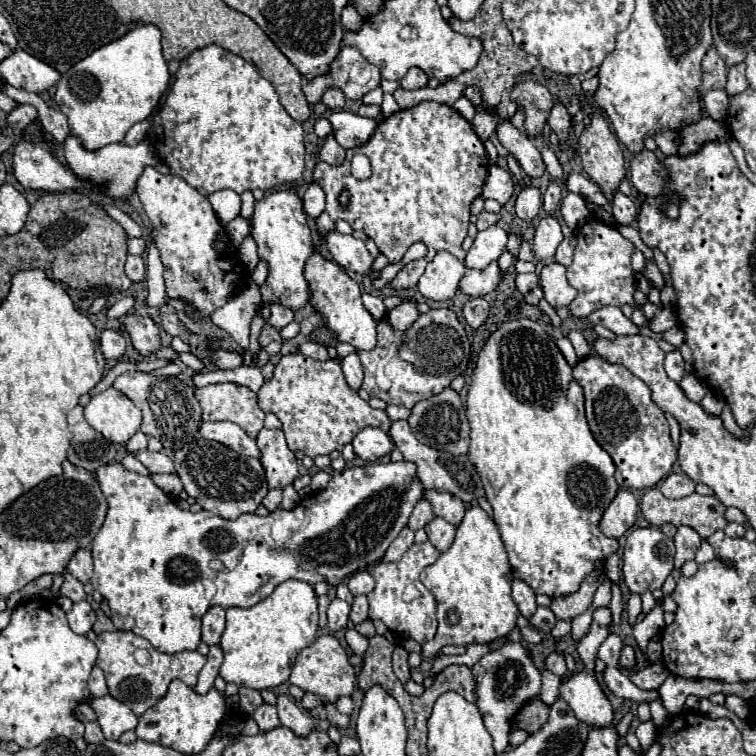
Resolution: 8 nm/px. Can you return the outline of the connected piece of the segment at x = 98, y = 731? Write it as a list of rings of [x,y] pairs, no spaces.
[[[86,722],[86,732],[84,732],[84,740],[90,742],[102,742],[102,728],[98,726],[98,722]]]

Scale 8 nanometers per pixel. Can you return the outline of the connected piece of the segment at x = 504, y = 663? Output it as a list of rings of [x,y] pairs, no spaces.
[[[512,642],[482,656],[472,666],[472,674],[476,680],[476,706],[484,718],[484,726],[494,740],[494,750],[504,752],[508,748],[508,738],[512,734],[512,728],[508,728],[508,720],[512,720],[512,716],[516,716],[516,712],[528,700],[532,700],[532,696],[538,696],[542,676],[534,666],[528,650],[522,644]]]

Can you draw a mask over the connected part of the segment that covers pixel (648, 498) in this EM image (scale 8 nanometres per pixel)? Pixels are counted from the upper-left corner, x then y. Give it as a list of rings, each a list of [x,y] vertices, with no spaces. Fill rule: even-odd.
[[[650,488],[646,490],[646,494],[642,496],[640,500],[640,508],[642,508],[642,514],[644,518],[660,528],[662,524],[670,522],[674,524],[676,528],[678,526],[690,526],[694,528],[702,538],[708,538],[712,536],[712,532],[716,530],[724,530],[728,520],[724,518],[724,512],[726,512],[726,506],[716,498],[716,496],[700,496],[700,494],[690,494],[686,498],[680,498],[680,500],[670,500],[670,498],[664,498],[664,494],[658,490],[658,488]]]

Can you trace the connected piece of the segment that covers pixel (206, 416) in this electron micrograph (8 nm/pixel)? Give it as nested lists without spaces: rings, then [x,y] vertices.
[[[212,384],[196,390],[196,398],[202,406],[202,420],[204,422],[218,422],[230,420],[250,436],[258,436],[264,426],[264,412],[256,402],[256,394],[242,384]]]

